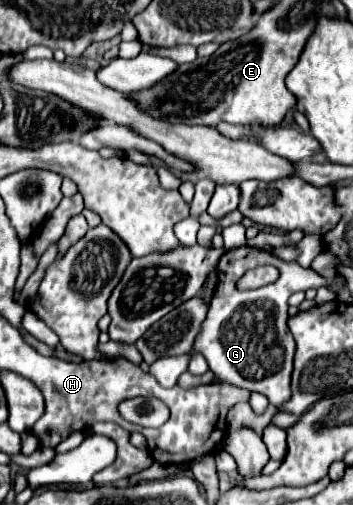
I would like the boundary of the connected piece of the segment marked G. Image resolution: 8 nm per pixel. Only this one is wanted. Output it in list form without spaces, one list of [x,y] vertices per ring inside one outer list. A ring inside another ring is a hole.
[[[244,245],[226,251],[224,259],[218,263],[218,285],[202,323],[202,331],[196,339],[196,349],[206,357],[212,373],[220,377],[220,381],[264,393],[268,401],[278,407],[288,401],[290,395],[290,373],[296,351],[292,333],[286,325],[288,299],[296,291],[306,291],[310,287],[318,289],[320,285],[326,285],[326,279],[310,267],[306,269],[298,263],[286,263],[264,249]],[[258,265],[274,265],[280,271],[278,281],[260,289],[238,291],[238,277],[242,277],[246,269],[254,269]]]

